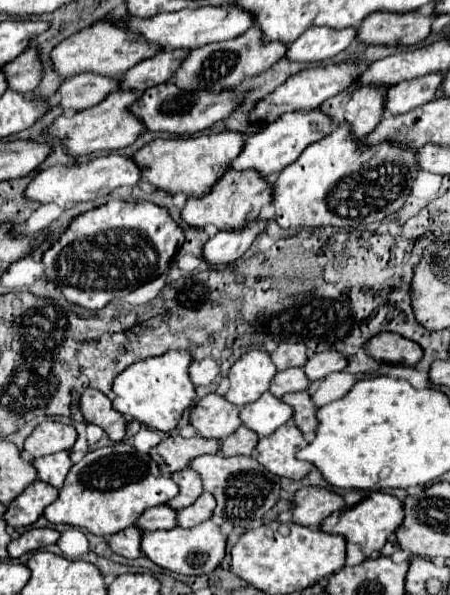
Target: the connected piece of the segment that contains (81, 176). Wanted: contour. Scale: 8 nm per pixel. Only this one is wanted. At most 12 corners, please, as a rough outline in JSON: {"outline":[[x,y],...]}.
{"outline":[[131,156],[41,170],[27,196],[65,206],[135,186]]}

